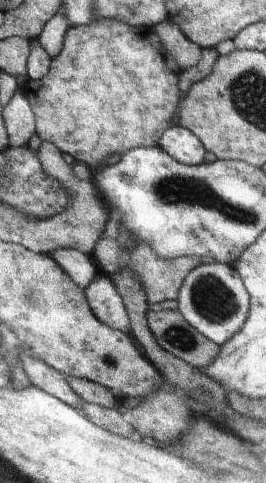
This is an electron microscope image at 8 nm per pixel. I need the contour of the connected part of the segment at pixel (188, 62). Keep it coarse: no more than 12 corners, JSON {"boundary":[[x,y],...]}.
{"boundary":[[168,18],[153,29],[181,71],[197,66],[202,48]]}

